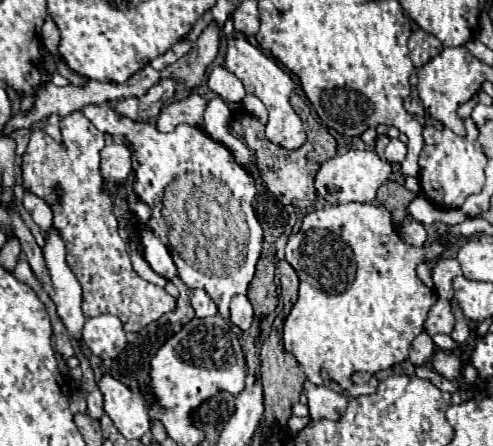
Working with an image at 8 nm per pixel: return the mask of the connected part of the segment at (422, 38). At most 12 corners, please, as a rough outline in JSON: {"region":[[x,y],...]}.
{"region":[[422,29],[408,39],[410,59],[420,69],[442,51],[442,43]]}

